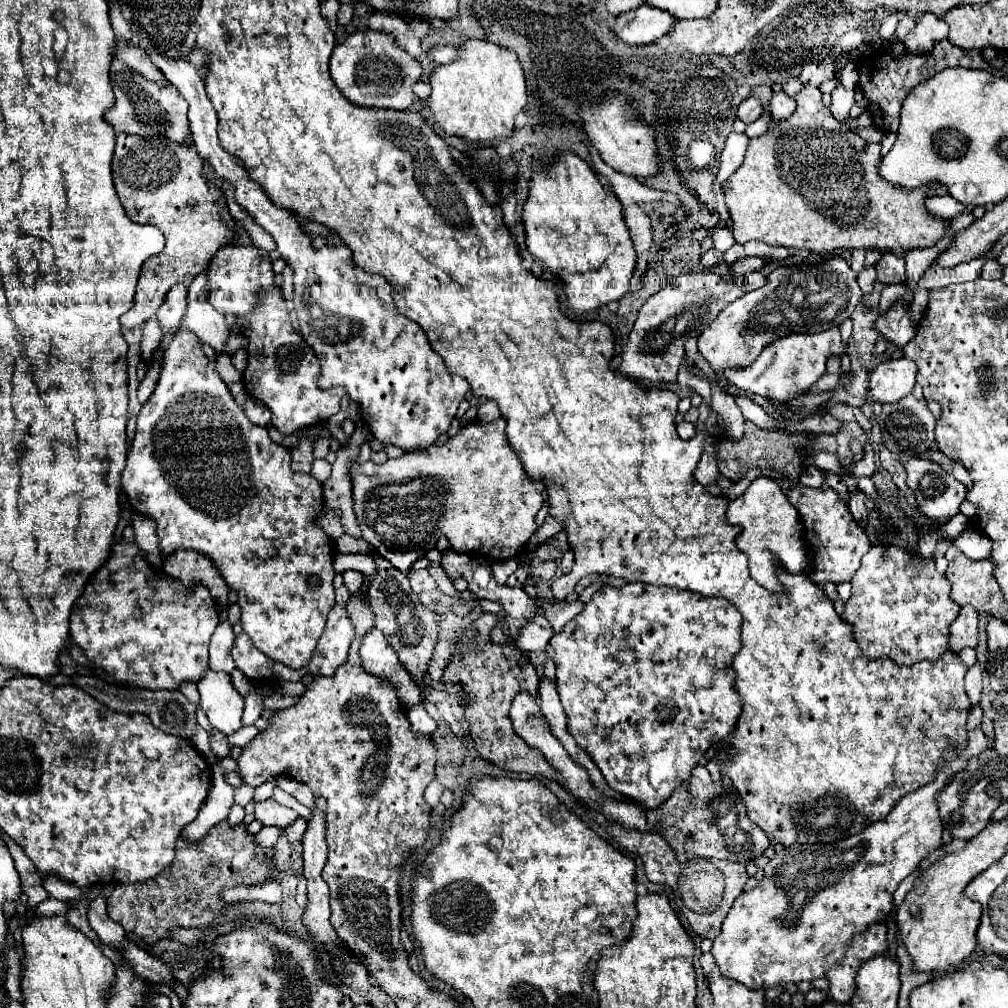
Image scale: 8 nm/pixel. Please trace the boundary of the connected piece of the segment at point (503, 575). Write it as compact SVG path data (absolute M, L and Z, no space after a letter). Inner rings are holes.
M509 558L509 560L503 560L503 562L495 562L495 564L491 566L493 578L495 578L495 582L499 582L499 584L507 584L507 578L509 578L517 568L519 568L517 558Z

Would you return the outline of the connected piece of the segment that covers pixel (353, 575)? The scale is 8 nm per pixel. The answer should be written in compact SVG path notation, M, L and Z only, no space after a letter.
M347 570L347 572L343 574L343 578L345 578L345 586L347 586L347 590L349 590L351 594L357 594L357 592L361 590L361 584L363 584L361 572L357 572L357 570Z

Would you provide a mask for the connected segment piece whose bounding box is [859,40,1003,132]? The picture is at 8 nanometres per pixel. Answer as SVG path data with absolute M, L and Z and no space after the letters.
M941 40L935 44L935 48L927 54L907 54L903 60L891 60L883 54L871 54L869 58L859 60L859 88L869 100L869 112L873 116L873 122L883 132L897 132L899 128L899 110L905 100L905 96L919 84L935 74L939 74L945 68L951 66L963 66L963 68L983 68L987 72L993 72L997 76L1003 76L997 68L991 68L979 50L963 50L953 46L949 40Z

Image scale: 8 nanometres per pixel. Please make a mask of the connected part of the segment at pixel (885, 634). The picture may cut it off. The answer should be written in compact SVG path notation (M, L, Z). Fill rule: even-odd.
M875 544L861 558L851 586L853 594L845 602L841 618L853 624L855 640L869 660L887 656L899 666L911 666L921 660L935 662L947 652L949 624L961 608L951 600L951 586L945 574L935 570L933 558L923 558L895 544Z

